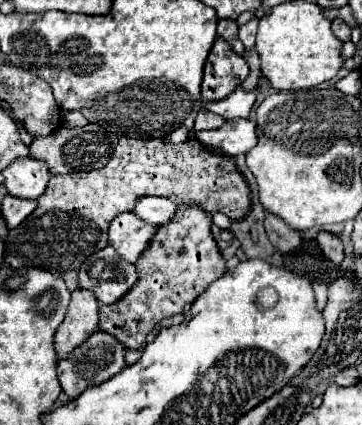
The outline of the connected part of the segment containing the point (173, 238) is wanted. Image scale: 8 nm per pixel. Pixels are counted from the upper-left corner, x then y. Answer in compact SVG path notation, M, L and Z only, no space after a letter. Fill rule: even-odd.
M182 206L176 216L176 220L160 228L150 248L136 262L140 274L136 286L116 304L100 306L98 328L116 336L130 350L140 350L146 336L162 318L190 308L192 302L226 272L226 260L210 232L212 218L200 206Z

